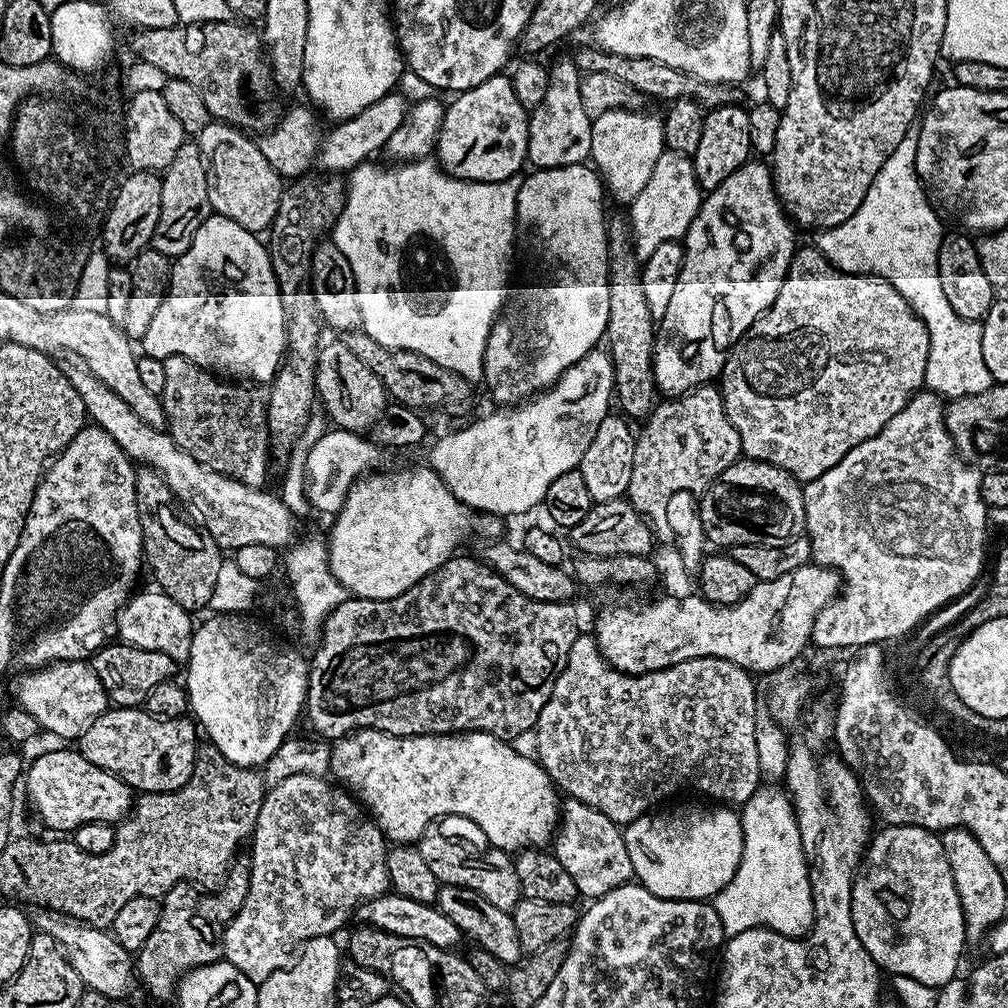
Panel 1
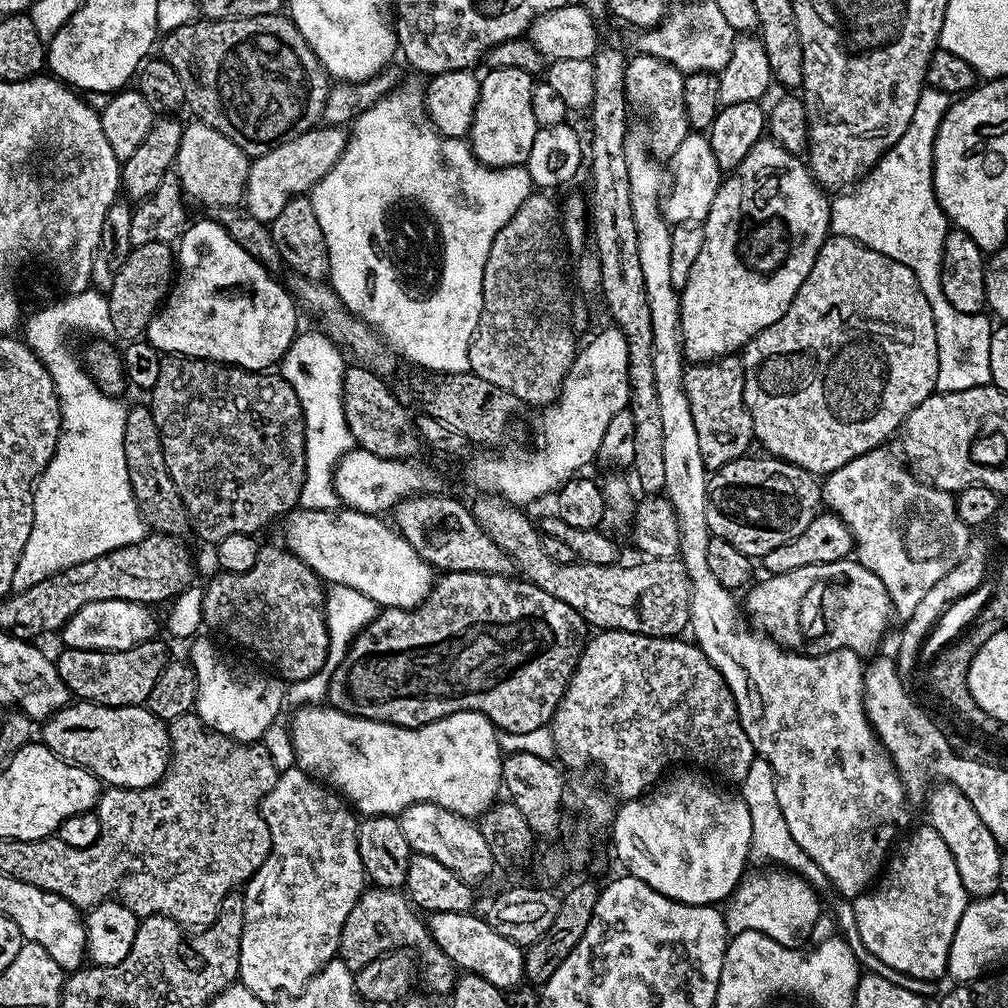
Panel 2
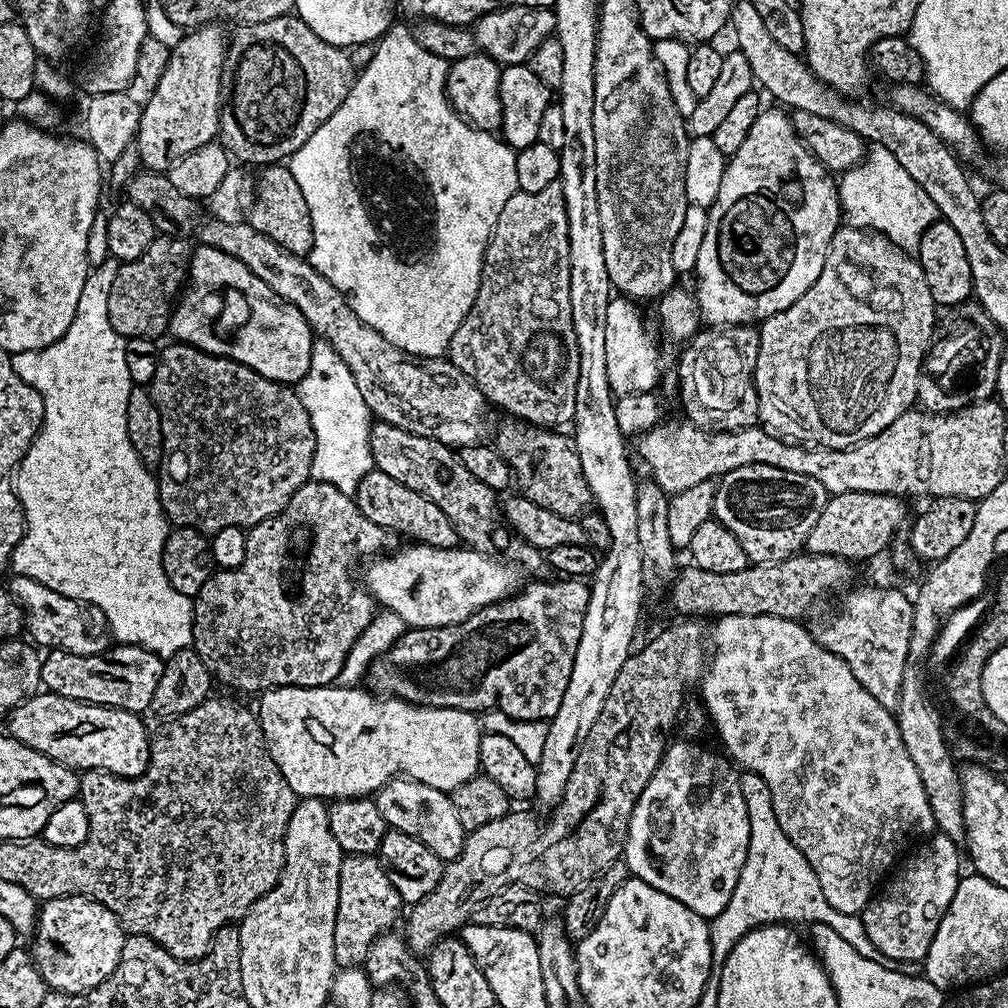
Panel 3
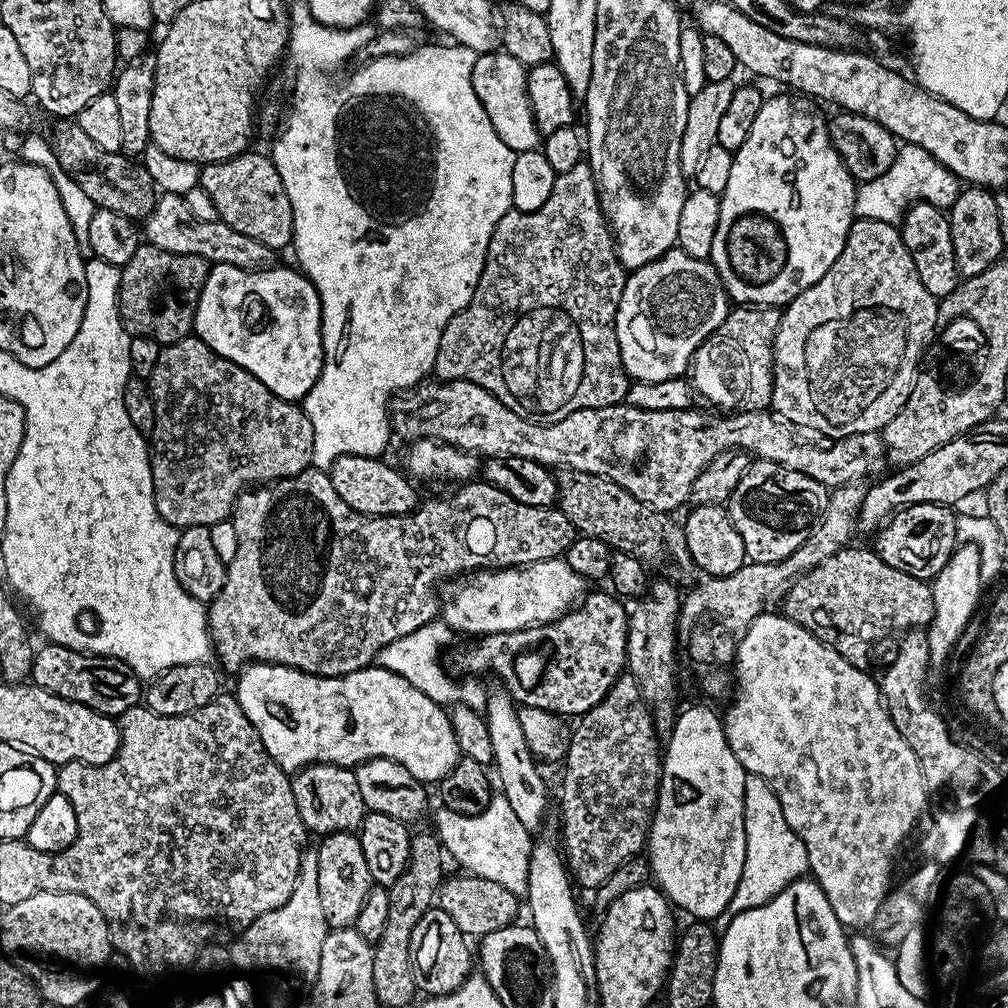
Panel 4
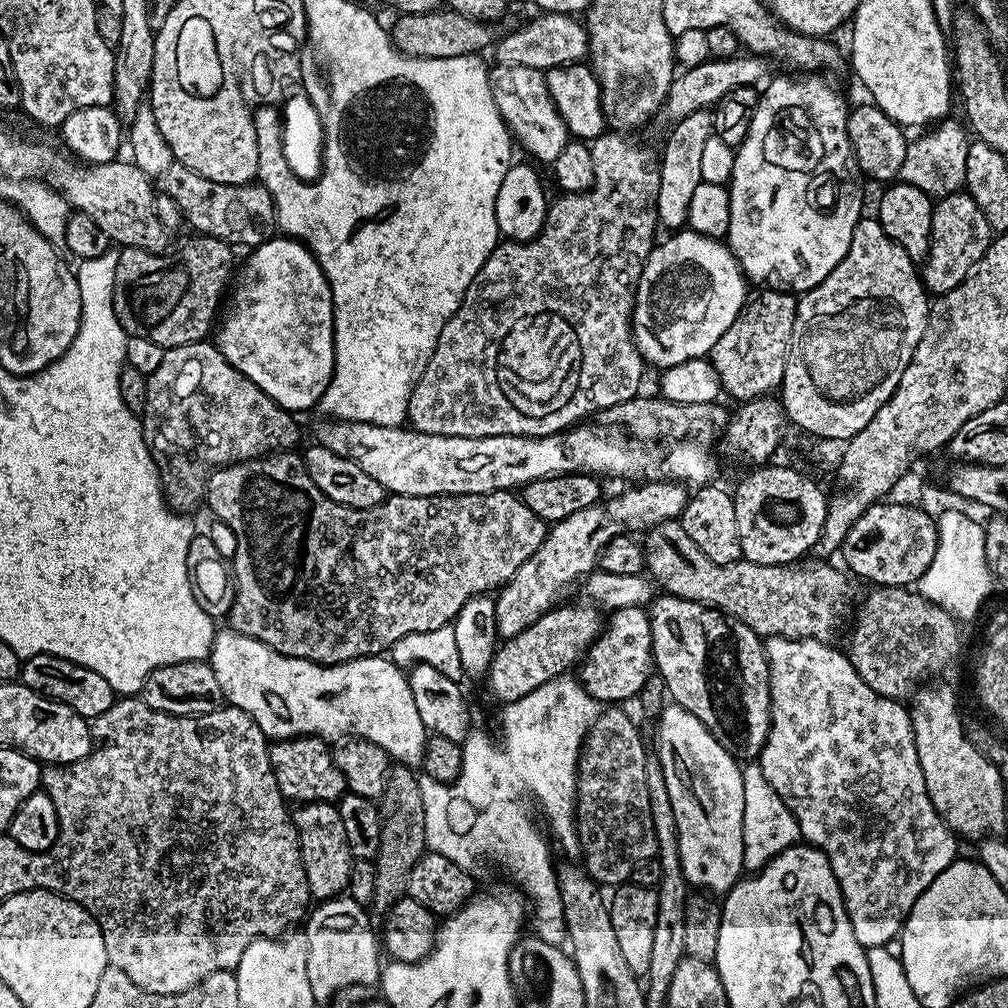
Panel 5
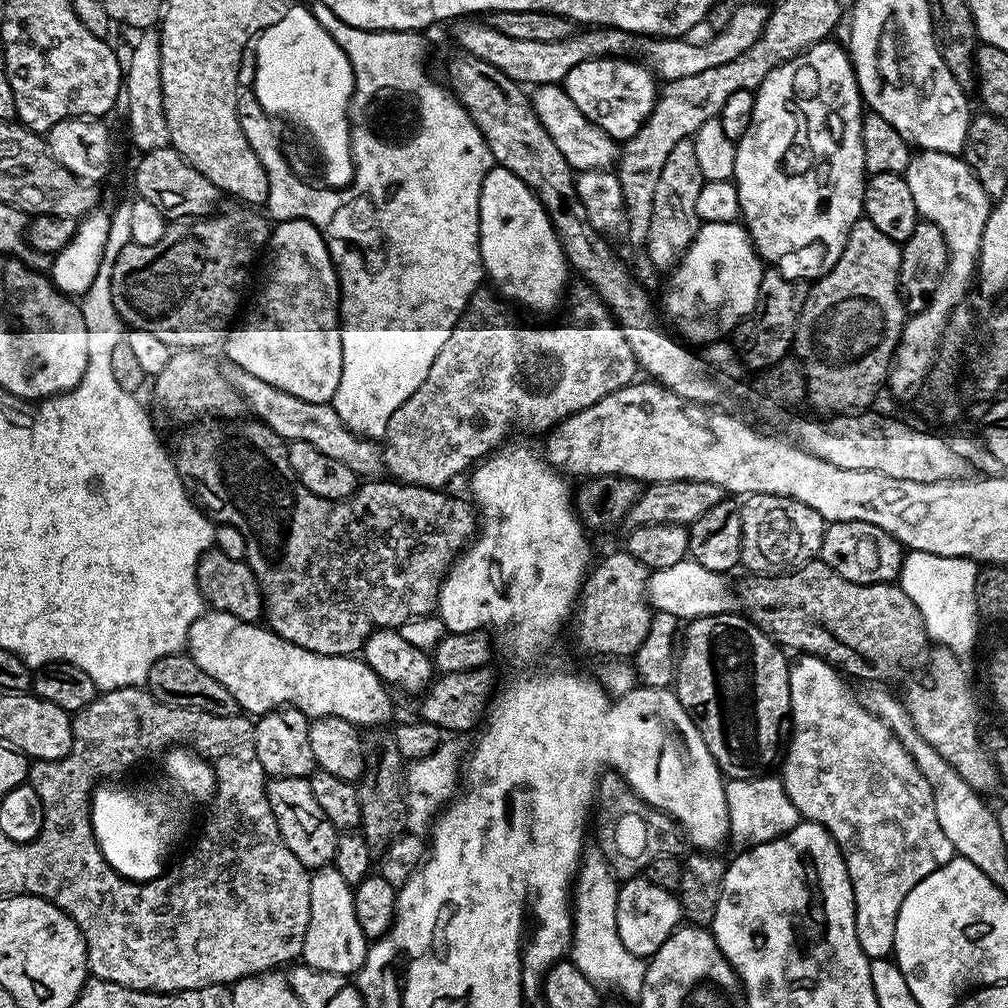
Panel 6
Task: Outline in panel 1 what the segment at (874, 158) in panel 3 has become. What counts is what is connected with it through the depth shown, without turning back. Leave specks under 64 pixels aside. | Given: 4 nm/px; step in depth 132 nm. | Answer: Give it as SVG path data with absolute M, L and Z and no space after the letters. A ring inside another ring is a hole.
M916 126L906 130L906 138L898 142L898 150L894 150L894 154L886 158L870 190L866 190L866 198L862 198L862 206L858 206L858 210L854 210L854 214L850 214L846 222L817 231L814 246L840 271L881 276L886 282L890 282L890 286L894 286L894 290L898 290L898 294L902 294L902 298L906 298L915 315L923 319L930 337L930 354L927 355L924 385L936 395L953 400L984 393L994 386L994 381L986 367L986 362L983 361L981 323L967 321L954 314L946 294L943 293L942 278L938 274L938 250L940 243L944 241L946 228L940 225L941 217L929 200L916 173L916 147L919 133L919 127Z

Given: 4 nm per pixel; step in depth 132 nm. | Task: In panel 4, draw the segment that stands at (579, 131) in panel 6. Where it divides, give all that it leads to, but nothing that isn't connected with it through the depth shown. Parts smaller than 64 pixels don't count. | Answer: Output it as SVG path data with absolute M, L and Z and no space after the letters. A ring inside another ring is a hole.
M503 50L479 53L474 62L472 85L478 102L482 102L482 110L486 110L486 118L490 118L490 126L494 126L498 138L502 138L512 152L530 152L541 143L542 137L530 110L526 65L518 62L518 58Z

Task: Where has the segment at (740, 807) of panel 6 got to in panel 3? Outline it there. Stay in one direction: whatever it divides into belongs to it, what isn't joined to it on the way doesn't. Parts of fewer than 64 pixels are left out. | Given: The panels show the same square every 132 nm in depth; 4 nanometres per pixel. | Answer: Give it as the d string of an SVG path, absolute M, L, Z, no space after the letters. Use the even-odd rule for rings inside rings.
M744 772L740 777L742 798L746 798L746 814L750 818L750 842L746 850L746 862L738 874L738 882L734 886L734 894L730 894L730 902L722 910L722 914L711 917L710 942L712 943L712 966L719 970L726 962L730 950L748 932L755 928L765 928L768 924L782 924L792 920L809 920L812 924L821 924L829 928L829 933L838 938L846 938L862 958L870 958L870 962L878 962L878 966L893 967L893 960L886 958L870 942L866 934L866 926L859 915L842 914L826 902L826 894L822 894L822 886L818 882L818 874L806 862L806 858L786 838L782 826L778 826L778 818L774 814L774 802L770 794L770 786L758 778L758 774Z

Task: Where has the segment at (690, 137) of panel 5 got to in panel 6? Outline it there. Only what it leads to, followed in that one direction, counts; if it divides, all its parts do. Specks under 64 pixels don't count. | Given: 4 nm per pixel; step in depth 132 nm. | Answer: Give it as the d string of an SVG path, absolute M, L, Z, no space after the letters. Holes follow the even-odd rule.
M694 139L678 142L674 150L666 157L666 166L658 177L658 186L654 189L654 206L650 214L650 230L646 237L648 260L656 268L671 270L684 257L684 251L694 242L700 230L701 220L694 205L698 202L698 190L702 190L705 179L698 167L698 154L694 154Z

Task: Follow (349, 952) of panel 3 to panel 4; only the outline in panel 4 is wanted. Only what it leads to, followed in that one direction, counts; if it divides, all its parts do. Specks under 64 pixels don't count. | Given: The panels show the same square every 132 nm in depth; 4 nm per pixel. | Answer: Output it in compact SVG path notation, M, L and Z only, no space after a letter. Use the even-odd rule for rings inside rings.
M332 832L319 843L315 851L318 854L318 891L322 897L322 914L326 914L329 929L353 927L366 902L368 891L374 887L370 866L366 866L366 854L362 854L360 837L354 832Z

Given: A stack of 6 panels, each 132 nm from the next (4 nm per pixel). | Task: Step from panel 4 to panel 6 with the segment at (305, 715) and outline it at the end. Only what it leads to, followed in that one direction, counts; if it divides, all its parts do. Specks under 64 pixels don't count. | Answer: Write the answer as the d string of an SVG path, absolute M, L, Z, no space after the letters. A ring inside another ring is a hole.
M205 611L190 626L186 652L210 678L222 682L234 694L237 709L256 718L273 708L287 706L302 710L310 718L337 716L372 730L387 725L384 723L392 716L389 689L363 659L355 655L319 656L286 642L267 626L239 620L234 614Z

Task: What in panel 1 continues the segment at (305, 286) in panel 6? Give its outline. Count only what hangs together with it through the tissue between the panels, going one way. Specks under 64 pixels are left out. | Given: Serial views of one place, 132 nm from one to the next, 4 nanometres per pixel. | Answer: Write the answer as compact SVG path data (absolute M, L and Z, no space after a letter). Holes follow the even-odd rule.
M209 215L202 226L198 226L194 242L190 242L181 256L175 257L167 295L162 306L158 306L158 314L154 314L150 322L150 330L146 330L139 340L139 351L159 360L165 360L167 356L181 356L199 368L207 368L213 374L240 382L272 381L286 355L288 330L280 287L272 269L272 257L269 249L260 245L260 240L257 233L238 226L238 222L230 218Z

